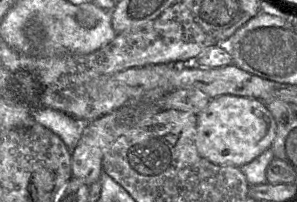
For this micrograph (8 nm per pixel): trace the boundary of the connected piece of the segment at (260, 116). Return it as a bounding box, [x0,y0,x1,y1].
[196,95,275,166]

